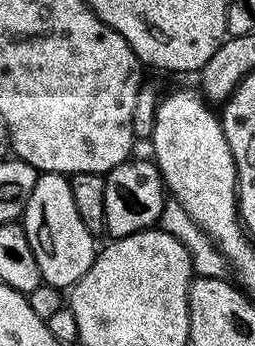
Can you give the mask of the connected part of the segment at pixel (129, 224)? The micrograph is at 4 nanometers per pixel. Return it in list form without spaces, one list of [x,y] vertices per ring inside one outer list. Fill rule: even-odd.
[[[129,159],[121,162],[105,176],[105,232],[111,240],[120,240],[129,234],[156,227],[162,216],[162,208],[169,199],[163,176],[154,159],[139,161]]]

